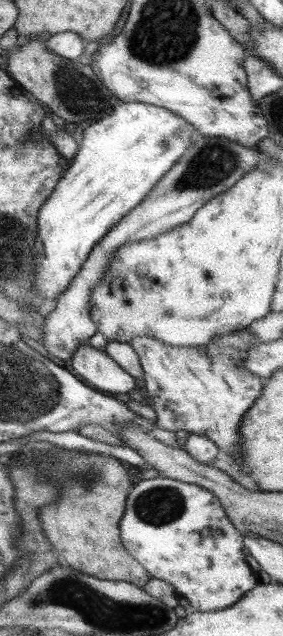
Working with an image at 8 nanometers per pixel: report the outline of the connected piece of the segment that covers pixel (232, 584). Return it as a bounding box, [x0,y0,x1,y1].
[118,478,257,612]

